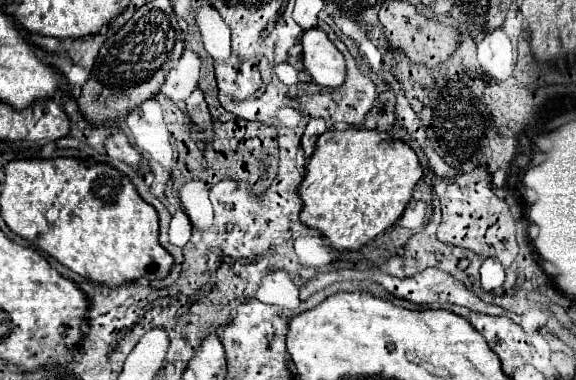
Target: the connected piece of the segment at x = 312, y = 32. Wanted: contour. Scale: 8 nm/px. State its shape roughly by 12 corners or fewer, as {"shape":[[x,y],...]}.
{"shape":[[320,28],[304,30],[304,70],[320,86],[344,82],[344,56]]}

